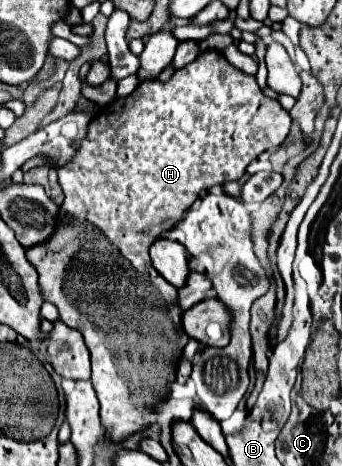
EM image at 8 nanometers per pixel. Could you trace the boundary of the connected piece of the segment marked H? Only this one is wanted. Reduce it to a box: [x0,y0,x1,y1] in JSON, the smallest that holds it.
[26,49,290,441]

